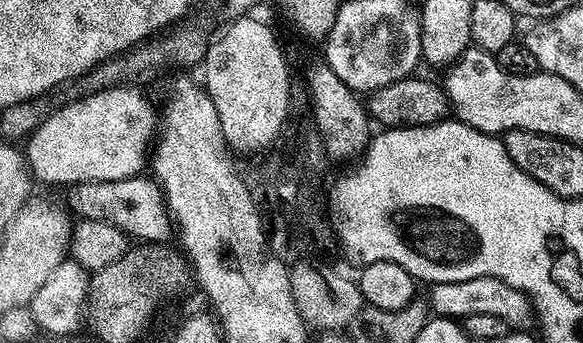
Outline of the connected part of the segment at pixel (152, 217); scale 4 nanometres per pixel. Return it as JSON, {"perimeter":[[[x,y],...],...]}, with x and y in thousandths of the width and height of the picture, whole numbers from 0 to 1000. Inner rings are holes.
{"perimeter":[[[252,510],[216,516],[199,528],[142,528],[120,554],[122,598],[144,644],[185,644],[220,694],[240,706],[285,706],[297,679],[280,554],[271,528]]]}

